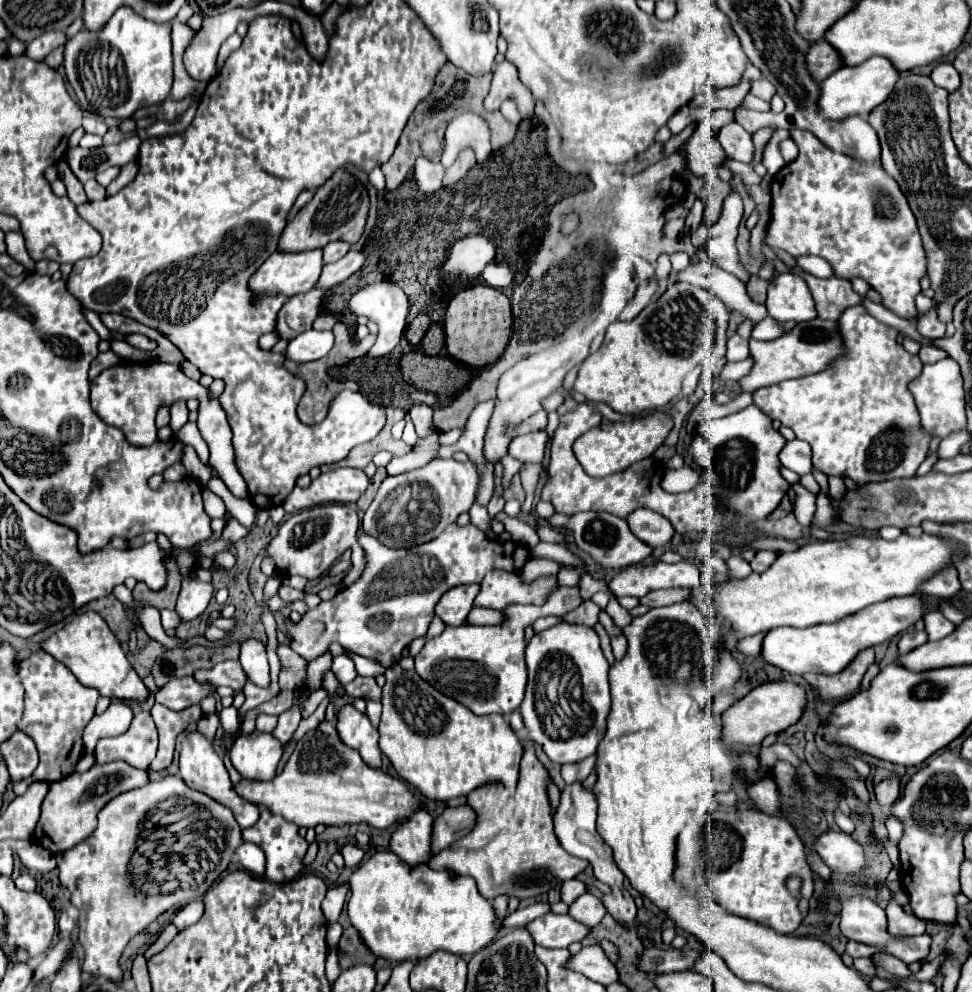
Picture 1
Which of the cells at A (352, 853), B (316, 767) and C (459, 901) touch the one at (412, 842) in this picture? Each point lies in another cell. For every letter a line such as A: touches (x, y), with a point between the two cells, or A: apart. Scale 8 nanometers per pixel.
A: apart
B: touches (409, 819)
C: touches (405, 861)

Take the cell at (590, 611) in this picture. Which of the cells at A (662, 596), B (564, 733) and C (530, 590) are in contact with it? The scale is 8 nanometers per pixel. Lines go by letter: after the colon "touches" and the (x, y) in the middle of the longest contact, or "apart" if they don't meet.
A: apart
B: touches (577, 624)
C: apart

